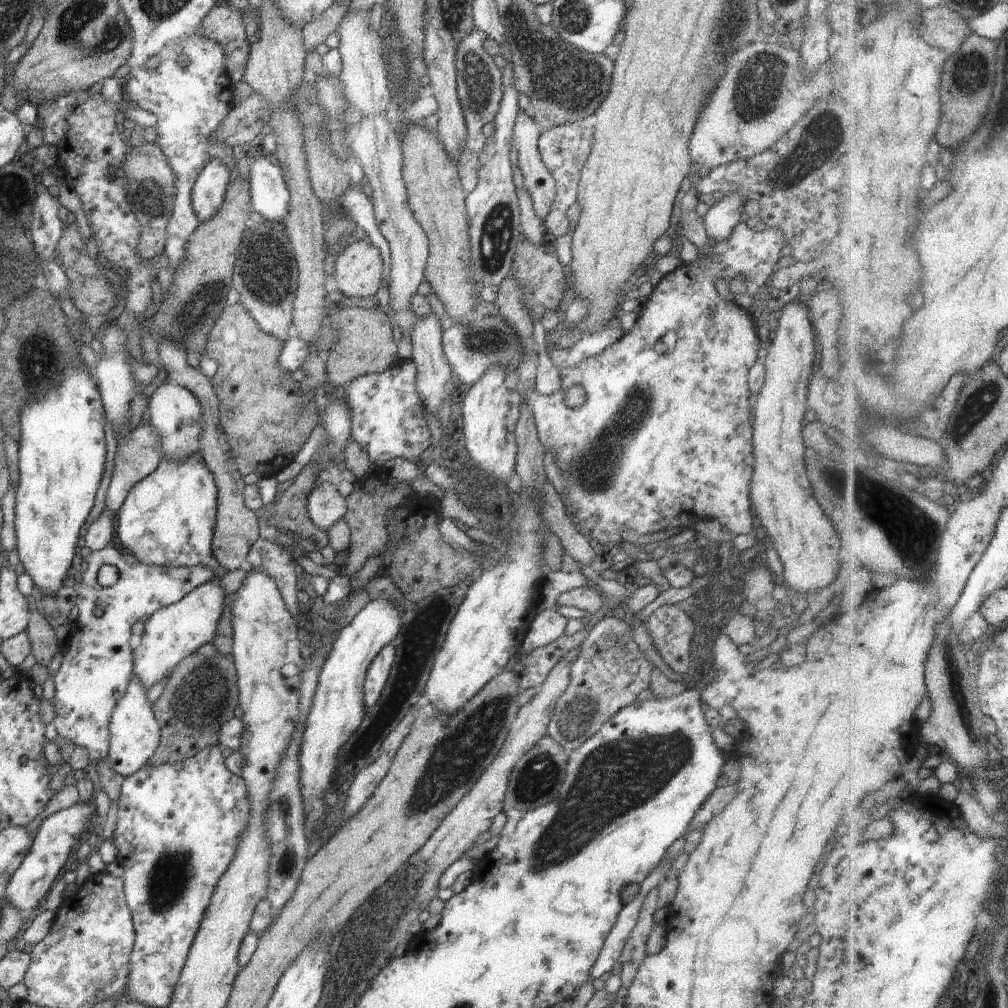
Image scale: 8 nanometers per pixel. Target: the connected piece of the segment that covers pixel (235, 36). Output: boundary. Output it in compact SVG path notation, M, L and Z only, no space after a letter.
M222 2L202 19L199 31L218 43L225 54L225 67L232 83L243 80L249 59L250 42L239 10Z

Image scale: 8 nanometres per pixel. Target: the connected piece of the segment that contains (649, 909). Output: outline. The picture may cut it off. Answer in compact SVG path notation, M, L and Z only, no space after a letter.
M660 885L652 888L645 896L635 929L631 932L630 938L627 939L623 951L619 956L622 989L629 987L637 968L647 955L646 941L648 940L648 936L650 936L653 925L656 924L652 919L652 915L659 908L657 902L659 898L659 887Z

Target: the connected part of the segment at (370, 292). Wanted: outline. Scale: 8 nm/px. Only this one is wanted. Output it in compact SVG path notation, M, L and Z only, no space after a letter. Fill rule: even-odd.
M364 238L349 244L335 260L333 277L338 292L347 297L375 296L383 281L378 247Z

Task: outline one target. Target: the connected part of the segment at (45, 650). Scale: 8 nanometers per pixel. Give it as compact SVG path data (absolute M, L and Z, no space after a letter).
M37 610L31 611L29 623L25 630L29 636L31 653L35 662L48 666L54 654L60 651L54 628Z

